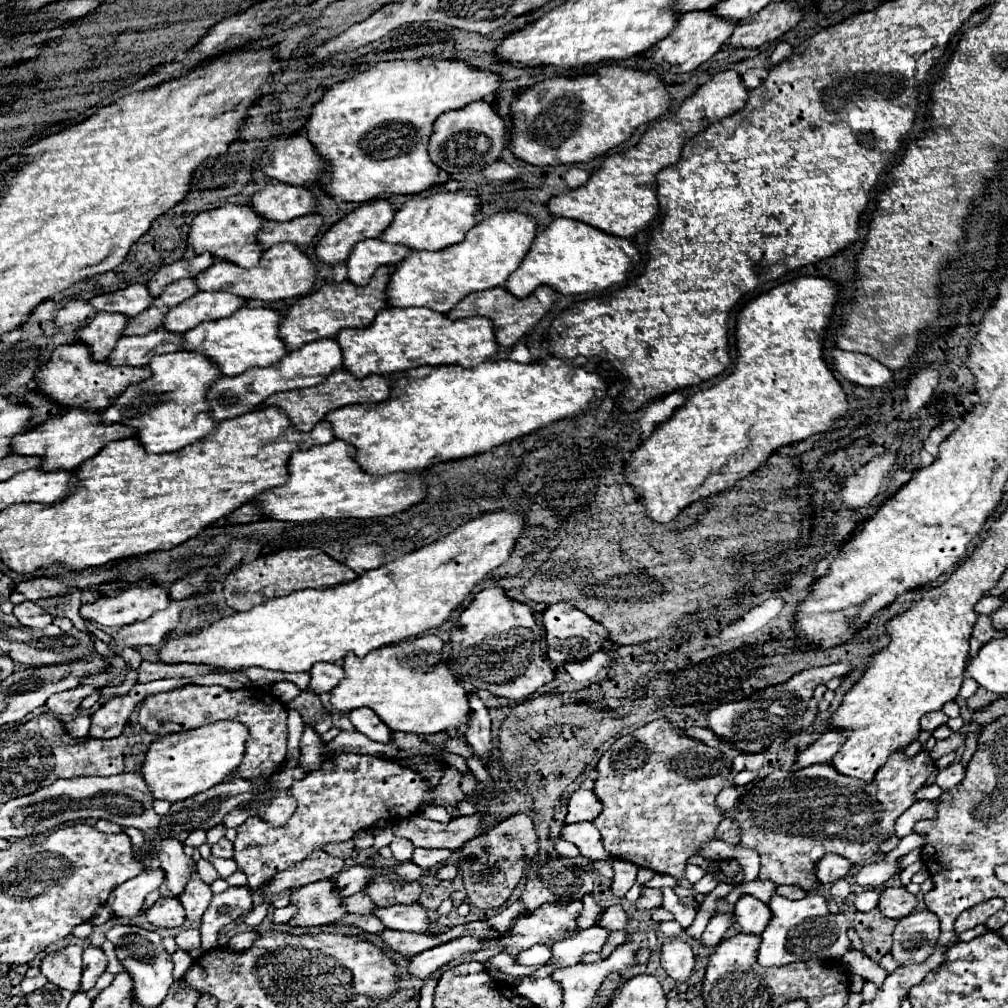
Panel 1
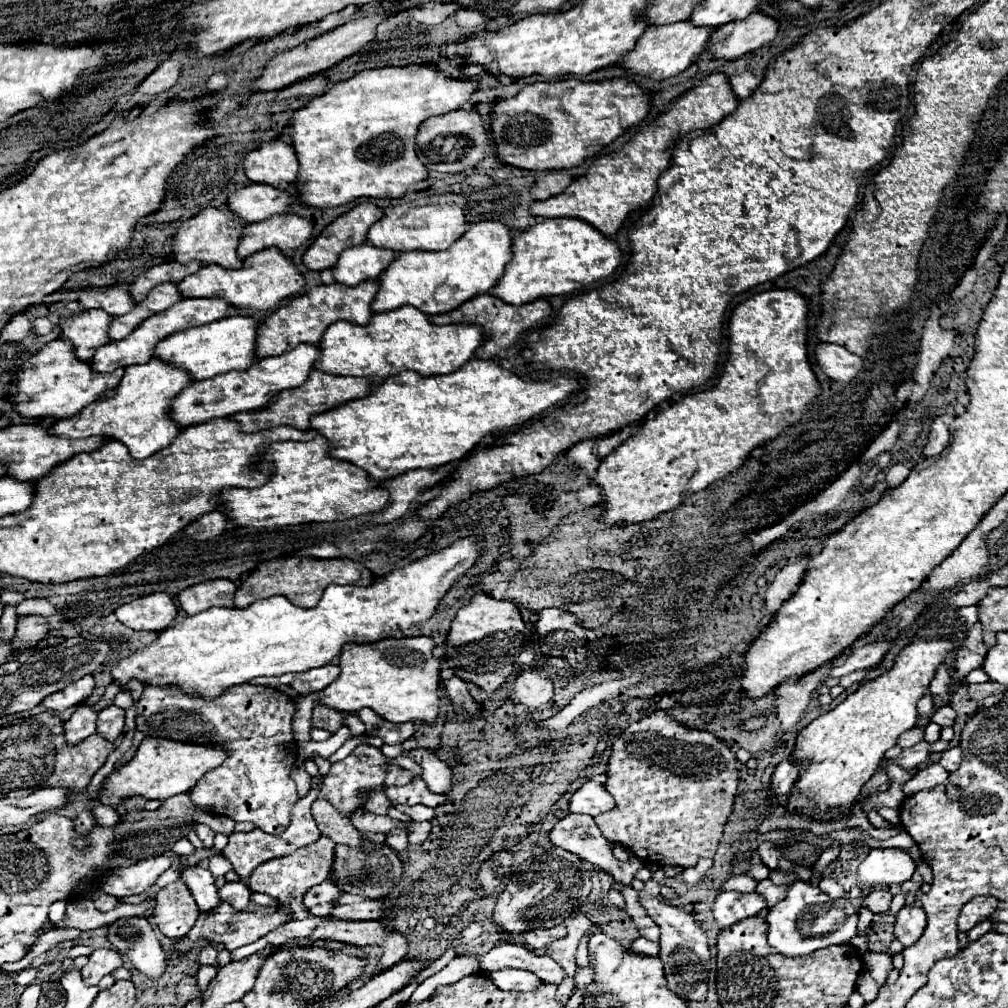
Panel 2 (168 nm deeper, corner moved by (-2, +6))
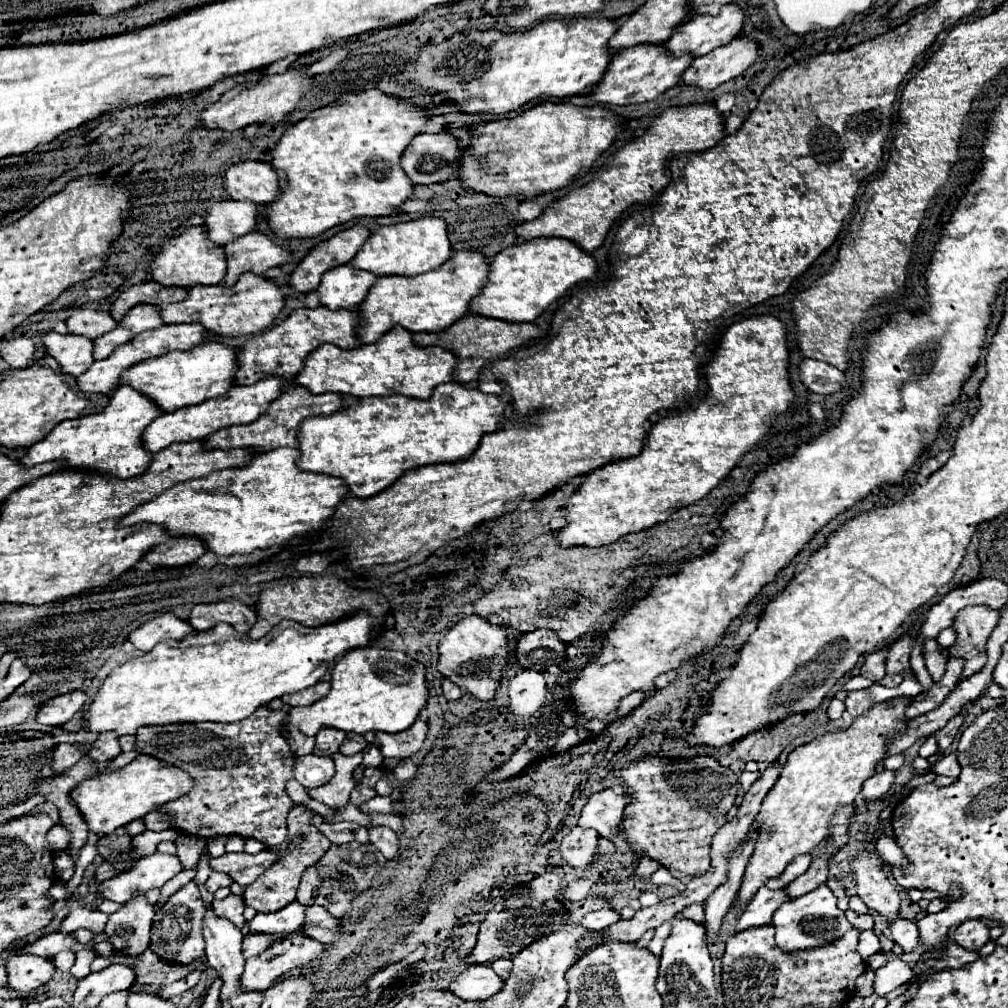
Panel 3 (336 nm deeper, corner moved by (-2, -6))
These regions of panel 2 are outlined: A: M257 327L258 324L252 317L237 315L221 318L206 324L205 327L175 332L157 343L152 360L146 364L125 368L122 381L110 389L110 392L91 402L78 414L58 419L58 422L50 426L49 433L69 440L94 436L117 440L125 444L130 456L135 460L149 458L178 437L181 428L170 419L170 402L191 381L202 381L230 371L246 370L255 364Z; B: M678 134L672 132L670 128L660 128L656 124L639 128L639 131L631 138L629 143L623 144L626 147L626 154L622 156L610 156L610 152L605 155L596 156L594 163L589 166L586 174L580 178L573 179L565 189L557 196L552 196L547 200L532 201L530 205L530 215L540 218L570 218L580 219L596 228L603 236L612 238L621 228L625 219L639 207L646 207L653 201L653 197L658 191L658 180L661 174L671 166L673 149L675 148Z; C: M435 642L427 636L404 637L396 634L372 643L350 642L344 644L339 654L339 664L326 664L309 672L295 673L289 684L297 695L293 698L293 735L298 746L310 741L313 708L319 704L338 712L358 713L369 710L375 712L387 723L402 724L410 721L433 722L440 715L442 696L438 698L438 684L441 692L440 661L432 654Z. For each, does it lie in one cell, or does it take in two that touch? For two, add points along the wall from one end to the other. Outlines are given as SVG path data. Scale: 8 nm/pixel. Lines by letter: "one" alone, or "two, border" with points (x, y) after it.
A: two, border (153, 358), (157, 357), (176, 367), (180, 367), (191, 380)
B: one
C: two, border (337, 665), (339, 673), (331, 682), (317, 691), (297, 695)

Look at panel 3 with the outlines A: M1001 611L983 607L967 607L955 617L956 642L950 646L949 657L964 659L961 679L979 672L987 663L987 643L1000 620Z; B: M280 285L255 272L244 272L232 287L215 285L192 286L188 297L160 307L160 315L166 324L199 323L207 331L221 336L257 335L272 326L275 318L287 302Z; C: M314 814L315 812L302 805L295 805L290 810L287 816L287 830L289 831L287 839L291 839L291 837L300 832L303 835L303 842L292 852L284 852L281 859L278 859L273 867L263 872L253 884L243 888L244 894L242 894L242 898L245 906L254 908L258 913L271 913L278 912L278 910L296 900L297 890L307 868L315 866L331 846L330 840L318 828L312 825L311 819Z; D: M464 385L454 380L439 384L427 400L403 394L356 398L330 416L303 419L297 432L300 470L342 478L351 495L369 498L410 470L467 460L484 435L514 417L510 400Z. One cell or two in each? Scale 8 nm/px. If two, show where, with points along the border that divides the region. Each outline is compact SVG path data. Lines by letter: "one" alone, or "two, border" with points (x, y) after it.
A: one
B: one
C: one
D: one

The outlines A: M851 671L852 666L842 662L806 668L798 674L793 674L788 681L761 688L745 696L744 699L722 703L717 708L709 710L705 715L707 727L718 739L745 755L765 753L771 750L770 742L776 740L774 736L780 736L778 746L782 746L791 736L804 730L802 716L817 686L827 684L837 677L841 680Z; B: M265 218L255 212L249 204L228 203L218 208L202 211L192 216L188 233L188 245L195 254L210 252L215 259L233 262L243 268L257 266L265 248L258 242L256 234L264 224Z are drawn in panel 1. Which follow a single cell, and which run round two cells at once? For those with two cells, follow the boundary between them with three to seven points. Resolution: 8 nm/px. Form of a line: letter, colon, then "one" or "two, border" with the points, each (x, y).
A: one
B: one

